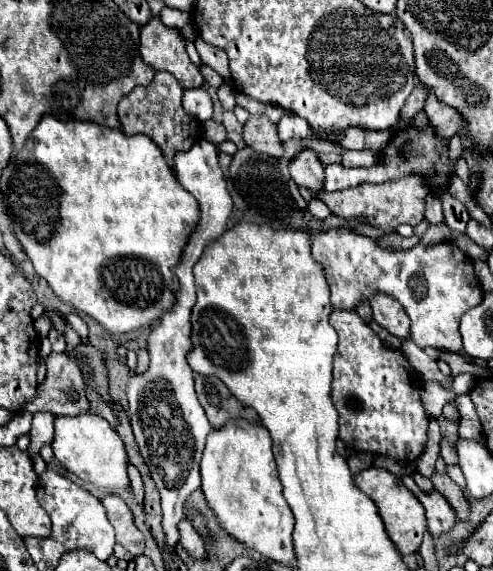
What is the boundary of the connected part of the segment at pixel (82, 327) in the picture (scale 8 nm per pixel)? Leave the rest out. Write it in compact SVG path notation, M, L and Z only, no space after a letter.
M71 312L71 314L65 316L65 320L67 320L67 324L69 324L79 336L83 336L83 338L87 336L87 324L79 318L79 314L73 314L73 312Z

